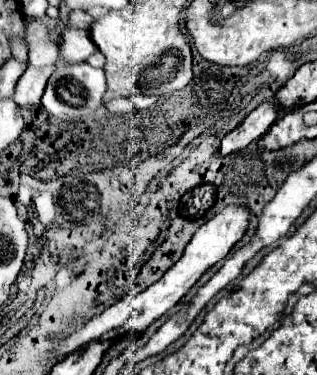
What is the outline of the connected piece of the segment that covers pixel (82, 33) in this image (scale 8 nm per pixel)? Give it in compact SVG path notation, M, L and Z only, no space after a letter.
M67 28L61 34L61 38L63 38L61 48L59 48L59 60L61 62L67 62L67 64L85 62L97 50L97 46L89 38L89 32L87 30Z

